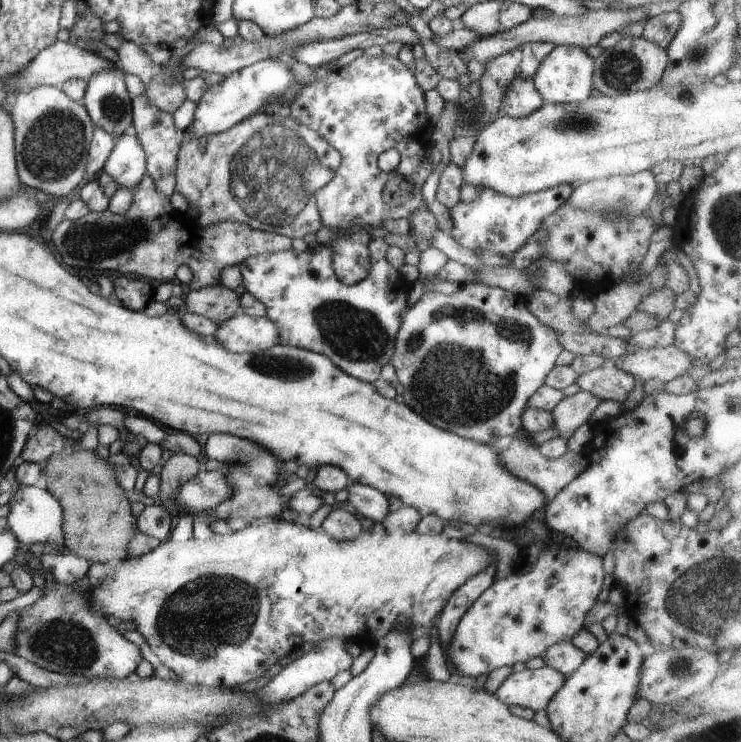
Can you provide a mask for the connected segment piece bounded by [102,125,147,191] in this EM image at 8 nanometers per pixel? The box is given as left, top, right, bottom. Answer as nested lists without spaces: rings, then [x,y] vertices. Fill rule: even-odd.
[[[129,127],[116,141],[102,172],[111,176],[120,187],[131,191],[147,173],[147,154],[133,129]]]

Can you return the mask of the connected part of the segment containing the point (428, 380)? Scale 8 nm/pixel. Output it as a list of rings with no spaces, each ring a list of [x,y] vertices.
[[[474,282],[463,283],[461,289],[451,295],[441,293],[440,291],[426,290],[420,300],[407,308],[395,336],[395,347],[391,364],[395,368],[398,380],[404,387],[404,392],[401,394],[404,398],[404,403],[434,426],[484,444],[494,446],[499,438],[513,436],[517,431],[521,431],[521,418],[529,398],[545,384],[547,374],[554,368],[558,355],[564,349],[558,340],[557,332],[549,326],[542,324],[540,319],[534,316],[534,313],[528,308],[527,302],[528,296],[526,295],[514,294],[501,288],[489,287],[482,283]]]

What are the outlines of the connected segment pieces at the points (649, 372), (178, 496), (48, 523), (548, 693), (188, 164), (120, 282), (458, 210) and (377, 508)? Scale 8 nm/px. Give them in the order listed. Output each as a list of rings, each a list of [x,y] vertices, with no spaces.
[[[674,344],[624,353],[620,357],[620,364],[616,366],[643,382],[658,379],[665,383],[682,376],[692,367],[691,356]]]
[[[221,469],[202,471],[188,479],[175,492],[175,503],[183,512],[210,511],[231,497],[232,487]]]
[[[17,485],[17,491],[12,496],[5,496],[2,500],[11,506],[10,514],[6,517],[10,530],[17,536],[19,542],[24,544],[61,544],[64,546],[63,508],[57,498],[48,490]]]
[[[552,667],[526,668],[510,674],[495,695],[508,706],[518,705],[536,712],[548,706],[566,679],[567,675]]]
[[[254,113],[238,124],[231,126],[228,130],[224,132],[206,135],[205,137],[196,138],[191,135],[191,133],[186,130],[184,131],[184,136],[182,137],[181,145],[179,148],[179,153],[177,154],[177,169],[175,172],[175,190],[179,192],[186,198],[189,206],[195,207],[196,219],[200,226],[207,227],[219,222],[239,222],[246,223],[253,229],[258,229],[261,231],[270,231],[276,233],[277,235],[284,235],[288,238],[302,238],[310,232],[315,233],[320,230],[323,226],[321,221],[321,214],[319,213],[317,207],[317,190],[320,190],[326,183],[329,183],[335,177],[336,171],[341,163],[341,154],[333,146],[330,146],[326,142],[325,138],[322,138],[317,132],[312,129],[305,127],[303,124],[296,122],[292,116],[290,118],[279,117],[277,113]]]
[[[123,275],[114,280],[113,286],[121,306],[127,309],[142,311],[153,300],[152,294],[155,286],[139,280],[139,278]]]
[[[564,183],[535,193],[511,197],[490,187],[482,187],[474,200],[460,200],[450,209],[453,228],[449,235],[460,246],[471,251],[480,248],[494,255],[514,254],[534,238],[544,218],[560,208],[570,198],[573,190],[574,187]]]
[[[350,482],[348,500],[362,516],[372,522],[382,522],[389,513],[389,498],[383,492],[368,485]]]

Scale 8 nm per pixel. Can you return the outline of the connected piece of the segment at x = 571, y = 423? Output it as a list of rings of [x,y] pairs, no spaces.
[[[582,389],[573,396],[564,397],[562,402],[551,411],[552,427],[556,428],[560,434],[564,434],[565,431],[570,434],[576,432],[582,424],[589,422],[590,415],[601,402],[601,398]]]

